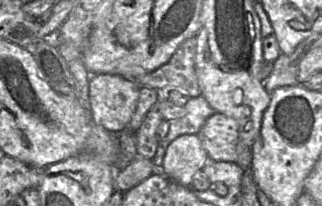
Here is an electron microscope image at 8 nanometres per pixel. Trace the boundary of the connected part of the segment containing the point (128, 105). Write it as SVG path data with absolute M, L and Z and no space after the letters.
M91 75L89 96L93 121L112 133L122 132L135 113L139 95L139 86L120 75Z

